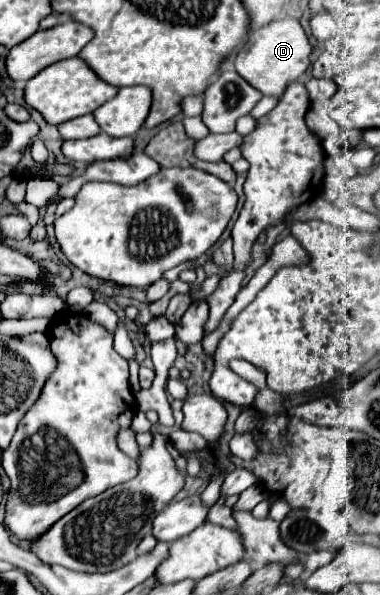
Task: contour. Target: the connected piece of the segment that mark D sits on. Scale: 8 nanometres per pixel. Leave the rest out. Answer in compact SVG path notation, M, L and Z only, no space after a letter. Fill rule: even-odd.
M285 17L285 19L277 19L265 27L255 29L247 37L247 43L239 49L235 57L235 69L251 87L261 91L263 95L281 97L285 87L297 81L299 75L309 67L311 63L309 55L311 55L311 45L299 19Z

